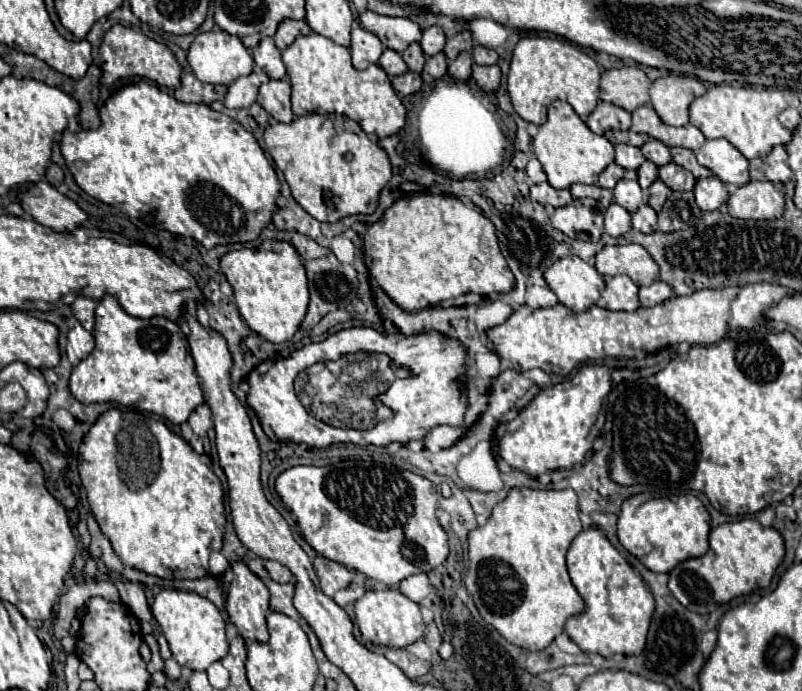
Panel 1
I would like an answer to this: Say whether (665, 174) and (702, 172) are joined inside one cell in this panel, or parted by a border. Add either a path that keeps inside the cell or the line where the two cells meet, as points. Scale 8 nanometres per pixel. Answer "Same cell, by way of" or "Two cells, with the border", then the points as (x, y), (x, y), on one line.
Two cells, with the border (672, 161), (675, 162), (675, 164), (682, 166), (685, 170), (691, 172), (691, 174), (693, 174), (693, 176), (695, 176), (696, 179)

